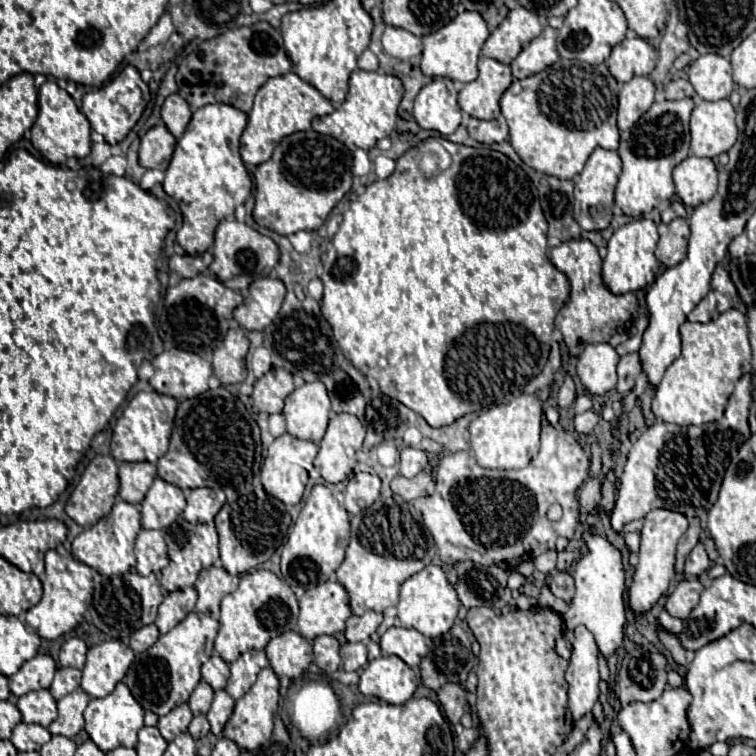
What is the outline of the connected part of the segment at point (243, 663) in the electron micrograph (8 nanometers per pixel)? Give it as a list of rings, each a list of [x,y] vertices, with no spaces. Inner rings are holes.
[[[250,651],[250,653],[244,653],[240,659],[236,659],[234,663],[230,663],[230,679],[228,679],[228,685],[226,685],[226,691],[234,697],[234,699],[240,699],[248,689],[250,685],[256,681],[256,673],[264,667],[268,667],[268,659],[262,651]]]

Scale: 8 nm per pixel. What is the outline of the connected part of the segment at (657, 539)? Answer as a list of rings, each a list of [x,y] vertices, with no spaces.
[[[654,509],[646,515],[644,527],[642,527],[642,541],[640,541],[640,553],[638,553],[638,567],[632,577],[632,585],[628,589],[628,607],[636,617],[646,615],[656,601],[666,593],[668,583],[674,575],[674,553],[676,543],[686,533],[688,519],[680,513],[668,511],[668,509]]]

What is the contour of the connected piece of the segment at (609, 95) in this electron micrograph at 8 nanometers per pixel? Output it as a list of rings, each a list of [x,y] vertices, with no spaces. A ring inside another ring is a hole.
[[[558,59],[532,77],[514,79],[500,99],[514,151],[528,167],[540,173],[572,179],[584,169],[584,163],[596,147],[618,149],[618,93],[620,85],[604,63],[590,65]]]

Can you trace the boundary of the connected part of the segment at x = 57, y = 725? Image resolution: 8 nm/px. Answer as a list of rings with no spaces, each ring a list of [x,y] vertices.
[[[76,689],[74,693],[62,697],[58,701],[58,719],[48,727],[52,735],[64,735],[64,737],[74,737],[78,731],[84,729],[84,709],[90,701],[90,695],[84,693],[82,689]]]

